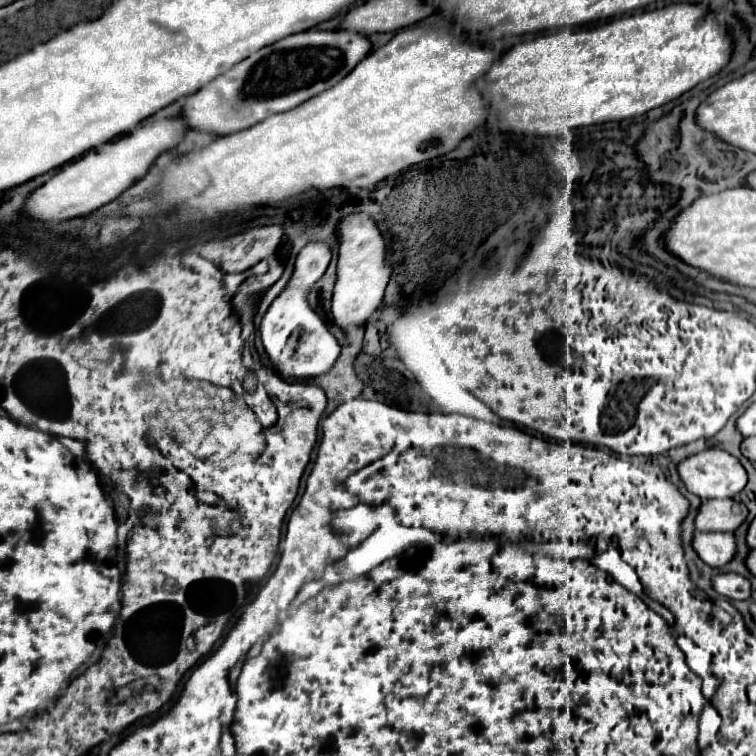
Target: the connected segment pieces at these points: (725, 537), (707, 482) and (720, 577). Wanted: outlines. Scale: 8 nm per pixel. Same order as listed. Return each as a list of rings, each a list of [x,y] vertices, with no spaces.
[[[695,532],[691,546],[713,568],[725,566],[735,554],[735,538],[731,532]]]
[[[707,448],[703,452],[697,452],[689,458],[685,458],[683,462],[679,462],[677,472],[681,476],[681,480],[685,482],[685,488],[699,496],[701,500],[711,500],[711,498],[733,498],[735,494],[739,494],[745,484],[747,484],[747,472],[745,468],[739,464],[737,458],[733,458],[731,454],[727,454],[725,450],[719,448]]]
[[[717,574],[711,580],[711,586],[717,594],[725,596],[727,600],[747,600],[751,596],[751,584],[747,578],[739,574]]]

